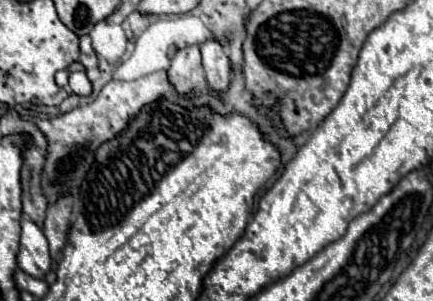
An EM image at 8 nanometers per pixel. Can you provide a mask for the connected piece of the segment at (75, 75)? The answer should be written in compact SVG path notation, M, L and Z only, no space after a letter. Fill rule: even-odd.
M72 72L72 74L70 74L70 88L72 88L72 92L78 94L78 96L90 96L92 84L90 84L86 72Z

